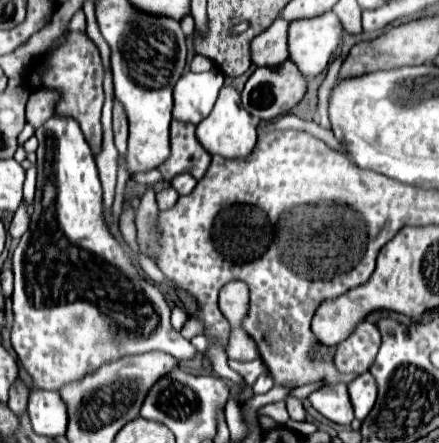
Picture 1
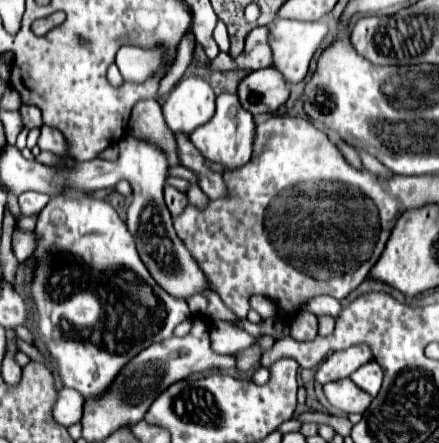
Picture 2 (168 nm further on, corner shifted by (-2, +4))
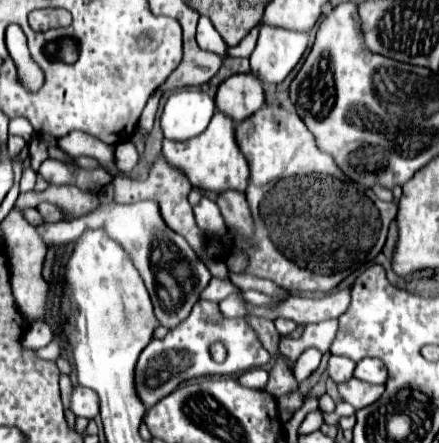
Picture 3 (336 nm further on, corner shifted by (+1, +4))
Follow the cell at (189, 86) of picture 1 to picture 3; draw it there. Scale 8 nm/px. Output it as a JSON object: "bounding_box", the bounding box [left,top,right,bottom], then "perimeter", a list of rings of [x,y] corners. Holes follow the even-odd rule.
{"bounding_box":[161,87,215,141],"perimeter":[[[185,87],[169,95],[163,113],[161,129],[165,139],[187,141],[203,133],[215,113],[215,101],[195,87]]]}

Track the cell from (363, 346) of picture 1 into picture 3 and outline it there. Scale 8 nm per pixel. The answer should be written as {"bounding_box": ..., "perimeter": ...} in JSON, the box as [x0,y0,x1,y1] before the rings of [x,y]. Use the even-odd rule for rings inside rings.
{"bounding_box":[327,357,355,383],"perimeter":[[[331,357],[329,367],[327,367],[327,371],[335,383],[349,381],[353,377],[353,369],[355,369],[355,363],[345,357]]]}

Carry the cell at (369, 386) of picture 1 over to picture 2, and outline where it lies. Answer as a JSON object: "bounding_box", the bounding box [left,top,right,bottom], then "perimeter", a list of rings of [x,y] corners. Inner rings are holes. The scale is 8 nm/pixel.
{"bounding_box":[350,361,382,397],"perimeter":[[[370,361],[366,365],[362,365],[360,369],[356,369],[350,379],[362,389],[366,391],[370,397],[376,397],[378,391],[380,391],[380,385],[382,385],[382,369],[376,361]]]}

